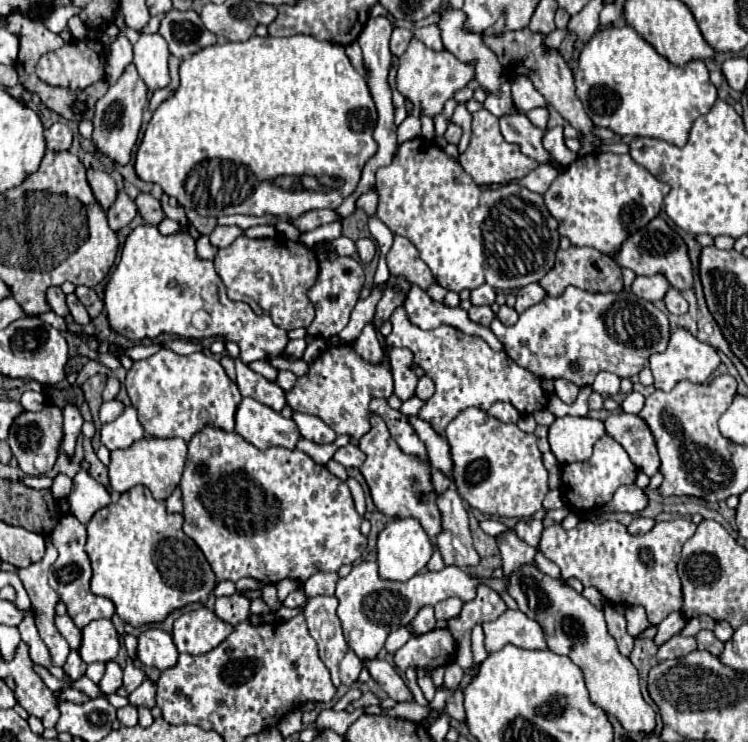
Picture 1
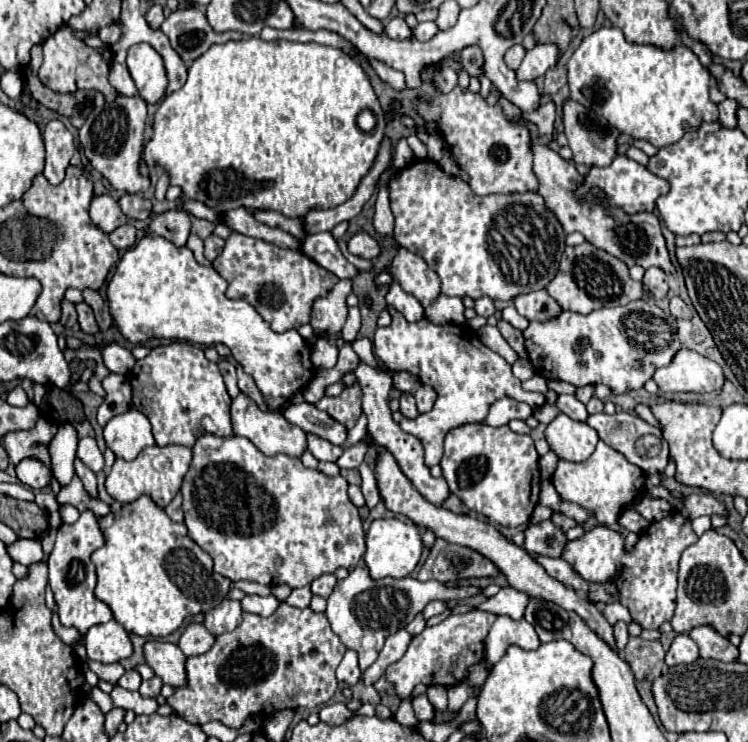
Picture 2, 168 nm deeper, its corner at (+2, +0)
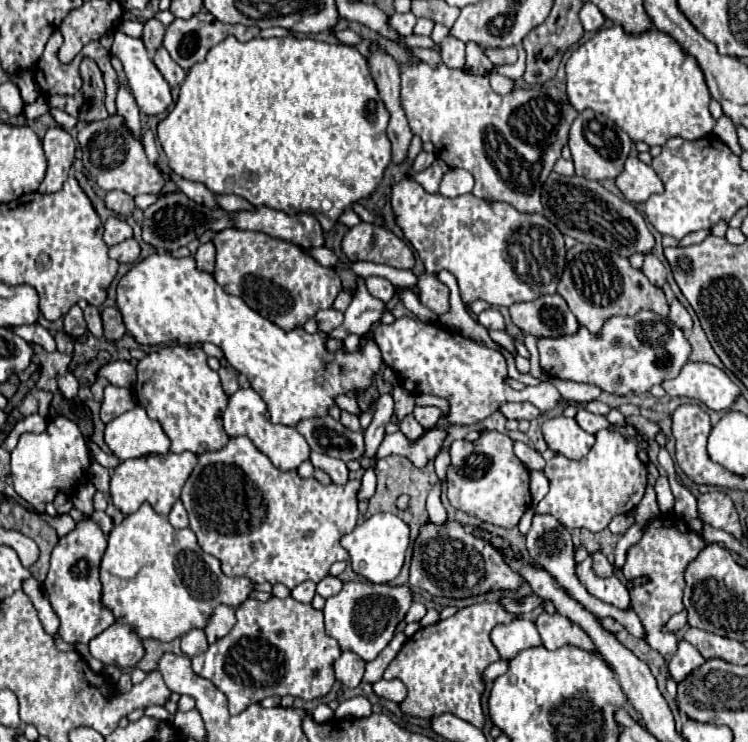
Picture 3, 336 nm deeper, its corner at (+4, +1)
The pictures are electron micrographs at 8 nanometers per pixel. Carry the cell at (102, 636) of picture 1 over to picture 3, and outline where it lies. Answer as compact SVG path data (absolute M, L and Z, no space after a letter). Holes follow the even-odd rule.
M111 624L89 642L89 652L101 664L113 664L121 670L133 668L145 654L139 636L125 624Z

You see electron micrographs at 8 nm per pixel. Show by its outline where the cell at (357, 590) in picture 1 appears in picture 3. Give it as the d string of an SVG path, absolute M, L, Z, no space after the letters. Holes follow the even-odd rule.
M367 580L345 582L343 590L331 598L327 598L323 614L325 614L325 630L331 638L335 638L341 650L351 650L365 662L375 660L379 652L391 642L399 622L405 620L409 606L413 604L413 592L409 586L391 586L391 584L373 584Z

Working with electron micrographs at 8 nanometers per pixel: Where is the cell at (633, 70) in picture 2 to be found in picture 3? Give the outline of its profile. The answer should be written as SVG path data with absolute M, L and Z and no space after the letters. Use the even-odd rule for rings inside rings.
M621 26L601 28L591 40L581 44L565 64L567 70L567 96L571 106L579 112L591 108L599 114L609 116L623 128L633 142L643 140L649 146L663 146L671 136L681 136L685 140L699 140L713 132L715 118L709 112L711 94L707 92L707 82L699 62L687 54L677 40L651 28L643 34L627 34Z

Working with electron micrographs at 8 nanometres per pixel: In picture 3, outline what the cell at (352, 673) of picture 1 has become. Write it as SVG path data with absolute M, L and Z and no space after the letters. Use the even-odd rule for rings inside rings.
M343 652L335 662L335 676L339 682L343 682L343 686L355 688L363 680L363 672L365 660L355 656L353 652Z

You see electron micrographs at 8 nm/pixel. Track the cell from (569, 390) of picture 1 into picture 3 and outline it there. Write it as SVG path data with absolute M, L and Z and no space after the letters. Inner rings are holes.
M581 408L581 410L577 412L575 420L577 420L577 424L579 424L579 426L581 426L585 432L591 432L591 434L595 434L595 432L599 432L599 430L607 428L607 424L609 424L605 416L591 414L591 412L587 412L585 408Z

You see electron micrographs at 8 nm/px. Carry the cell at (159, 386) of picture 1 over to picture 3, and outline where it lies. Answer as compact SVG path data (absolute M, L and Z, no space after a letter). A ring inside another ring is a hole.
M163 346L147 354L137 364L137 382L133 384L137 404L157 420L171 440L171 452L203 454L211 448L219 450L229 436L223 428L223 412L227 408L227 394L221 388L219 376L207 364L207 354L201 346Z

